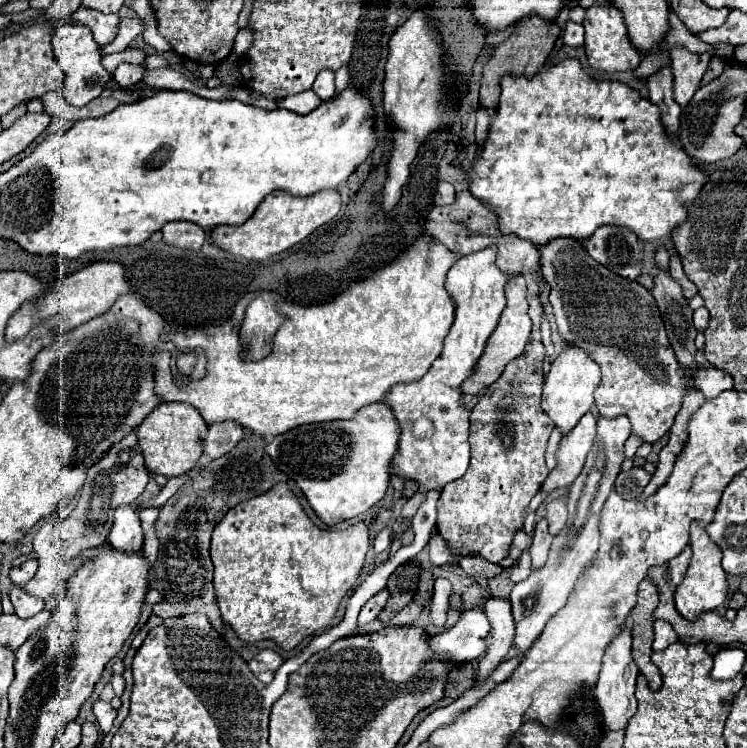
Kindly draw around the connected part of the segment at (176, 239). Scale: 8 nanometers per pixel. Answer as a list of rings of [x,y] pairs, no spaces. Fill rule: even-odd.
[[[168,222],[164,226],[164,240],[174,246],[184,246],[190,250],[198,250],[204,242],[206,234],[194,222]]]

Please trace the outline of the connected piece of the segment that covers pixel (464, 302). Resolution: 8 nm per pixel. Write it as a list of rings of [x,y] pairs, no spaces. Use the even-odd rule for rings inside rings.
[[[494,246],[462,256],[450,268],[446,290],[456,302],[456,320],[444,338],[442,354],[420,380],[396,384],[384,396],[384,402],[390,406],[400,426],[398,452],[392,458],[392,472],[396,476],[418,480],[424,488],[442,488],[448,482],[464,476],[468,470],[470,410],[466,410],[462,404],[460,386],[474,372],[474,366],[484,352],[486,340],[494,332],[506,306],[504,284],[506,274],[496,266]]]

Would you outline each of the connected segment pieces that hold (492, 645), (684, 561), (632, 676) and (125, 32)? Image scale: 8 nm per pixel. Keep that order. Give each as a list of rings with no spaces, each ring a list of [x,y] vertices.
[[[494,598],[494,604],[490,604],[488,600],[486,614],[488,620],[492,622],[492,638],[488,638],[488,652],[484,660],[480,660],[478,664],[478,678],[476,678],[478,684],[482,684],[484,678],[504,660],[504,656],[512,646],[512,634],[514,634],[514,620],[506,598]]]
[[[688,546],[688,548],[684,548],[676,558],[672,558],[672,560],[668,562],[668,574],[670,574],[672,584],[680,584],[680,582],[682,582],[684,570],[688,568],[688,558],[690,558],[690,556],[692,556],[692,550],[690,550],[690,546]]]
[[[626,626],[622,630],[622,634],[618,634],[616,640],[610,642],[610,646],[606,648],[604,660],[602,660],[600,678],[592,690],[592,696],[600,708],[602,720],[608,730],[624,730],[628,726],[628,720],[636,714],[634,686],[636,686],[636,678],[638,678],[638,666],[634,664],[632,654],[630,654],[630,638],[632,638],[630,628]]]
[[[122,18],[120,22],[120,34],[116,36],[114,42],[110,42],[108,46],[102,48],[102,54],[112,54],[112,52],[120,52],[124,48],[130,46],[130,42],[134,40],[136,34],[142,34],[146,28],[146,24],[140,18]]]

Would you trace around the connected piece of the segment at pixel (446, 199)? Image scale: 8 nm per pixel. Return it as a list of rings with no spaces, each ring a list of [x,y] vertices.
[[[440,182],[438,186],[436,186],[436,194],[434,194],[434,202],[436,204],[440,204],[440,206],[446,206],[446,204],[450,204],[452,200],[454,200],[454,186],[450,184],[450,182]]]

